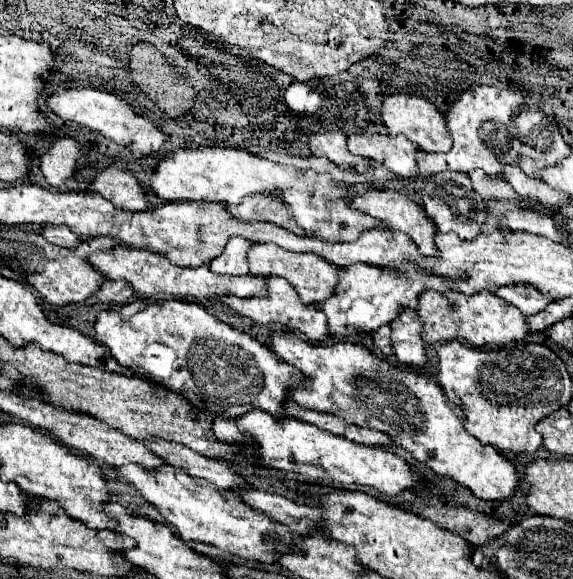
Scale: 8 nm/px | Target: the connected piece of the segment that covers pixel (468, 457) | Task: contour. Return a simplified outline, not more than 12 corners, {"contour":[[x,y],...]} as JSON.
{"contour":[[275,333],[305,409],[391,435],[483,501],[519,477],[429,375]]}

